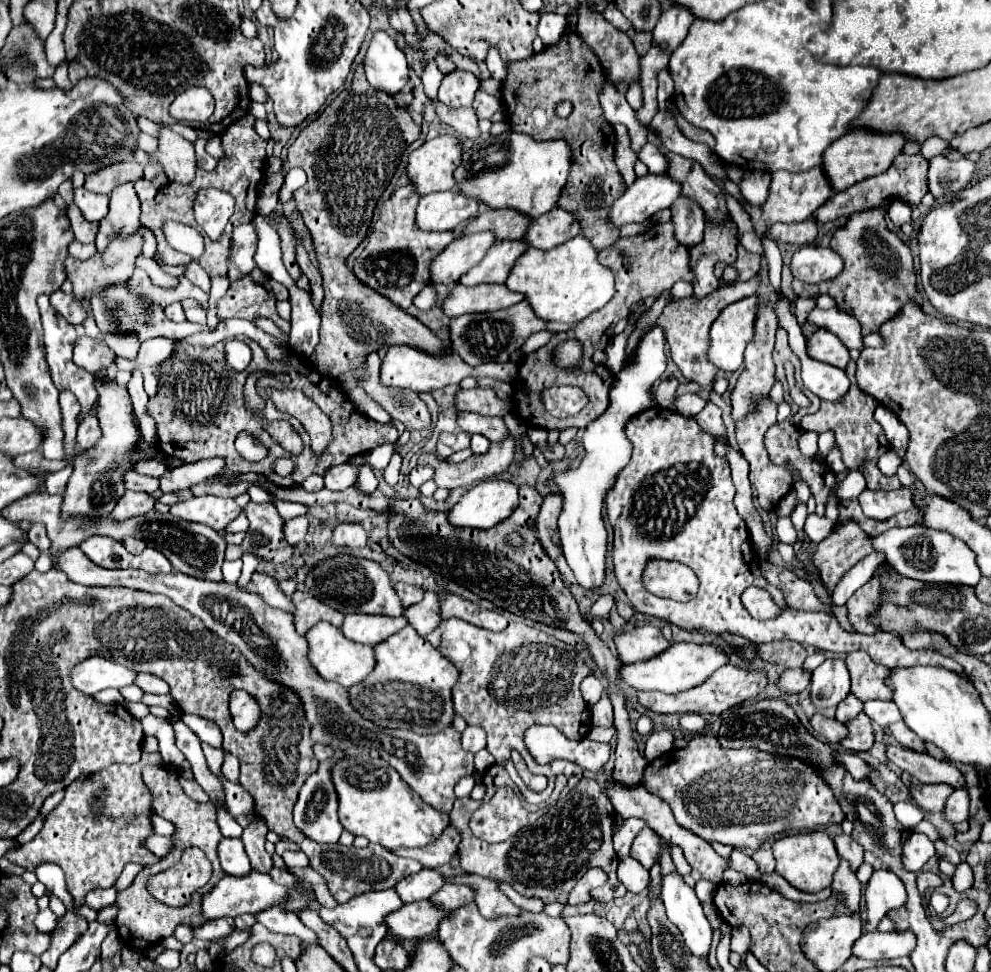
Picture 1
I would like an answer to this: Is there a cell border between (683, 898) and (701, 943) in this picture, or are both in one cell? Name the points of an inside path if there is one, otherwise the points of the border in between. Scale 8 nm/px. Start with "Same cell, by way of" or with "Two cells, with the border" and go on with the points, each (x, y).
Same cell, by way of (688, 921)

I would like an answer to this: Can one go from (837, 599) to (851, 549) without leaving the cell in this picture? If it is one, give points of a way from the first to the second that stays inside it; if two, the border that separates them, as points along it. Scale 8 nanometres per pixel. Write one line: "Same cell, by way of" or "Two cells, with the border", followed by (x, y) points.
Two cells, with the border (830, 591), (837, 586), (841, 577), (849, 569), (852, 569), (861, 559), (864, 559), (876, 550)

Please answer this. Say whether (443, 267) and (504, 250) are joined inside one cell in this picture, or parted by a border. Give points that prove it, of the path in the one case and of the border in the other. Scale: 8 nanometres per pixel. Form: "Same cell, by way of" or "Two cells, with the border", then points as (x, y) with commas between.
Two cells, with the border (459, 282), (459, 279), (467, 271), (478, 265), (480, 260), (483, 260), (487, 251), (490, 251), (491, 247), (494, 247), (498, 241)

